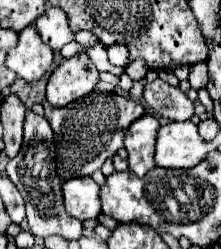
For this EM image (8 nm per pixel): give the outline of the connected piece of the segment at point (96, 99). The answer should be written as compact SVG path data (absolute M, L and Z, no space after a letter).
M91 92L63 108L55 108L49 102L43 102L43 106L45 118L55 132L55 164L61 182L77 176L91 176L99 170L107 158L123 148L123 134L129 124L145 114L141 104L113 92Z

